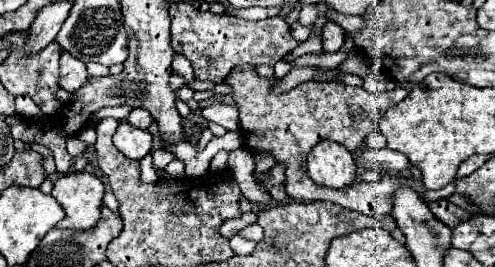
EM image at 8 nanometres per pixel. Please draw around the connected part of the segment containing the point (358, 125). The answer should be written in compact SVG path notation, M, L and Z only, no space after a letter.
M239 64L231 70L225 78L225 84L233 88L231 96L235 106L239 108L239 122L241 134L245 136L247 146L253 152L271 152L277 162L287 166L287 180L285 190L293 200L299 202L331 201L343 208L365 212L373 216L387 216L393 208L393 194L399 186L413 188L423 200L423 188L413 176L393 176L386 174L375 183L354 182L344 189L333 189L317 186L306 173L306 159L309 148L315 146L319 140L335 140L341 142L347 150L357 150L369 136L373 128L377 128L379 118L385 114L387 108L399 104L409 92L405 86L397 86L395 90L383 94L371 94L365 88L347 86L343 82L305 82L295 86L289 92L275 94L273 92L273 76L263 78L257 74L253 64Z

